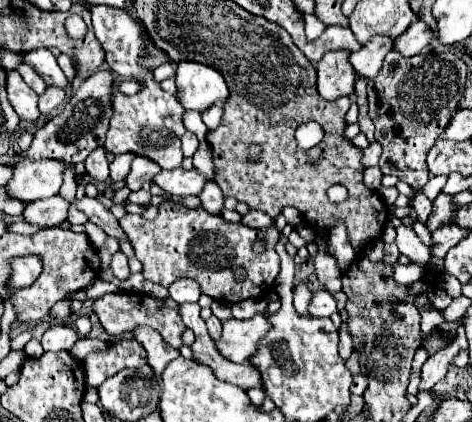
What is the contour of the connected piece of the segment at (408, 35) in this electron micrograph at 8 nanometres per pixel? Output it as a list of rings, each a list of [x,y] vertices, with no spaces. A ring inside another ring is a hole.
[[[413,20],[413,24],[395,38],[395,50],[403,56],[415,56],[421,54],[425,48],[429,48],[431,40],[435,38],[433,30],[423,20]]]

